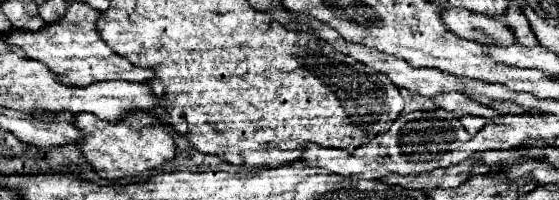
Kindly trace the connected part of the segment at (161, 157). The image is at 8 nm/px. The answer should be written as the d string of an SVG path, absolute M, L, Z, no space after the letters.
M142 111L130 113L118 122L106 122L94 114L80 112L74 118L74 126L84 134L78 148L84 160L96 172L118 172L122 176L134 176L146 170L158 170L166 162L174 160L176 148L172 136L168 134L168 128L157 121L151 113Z

